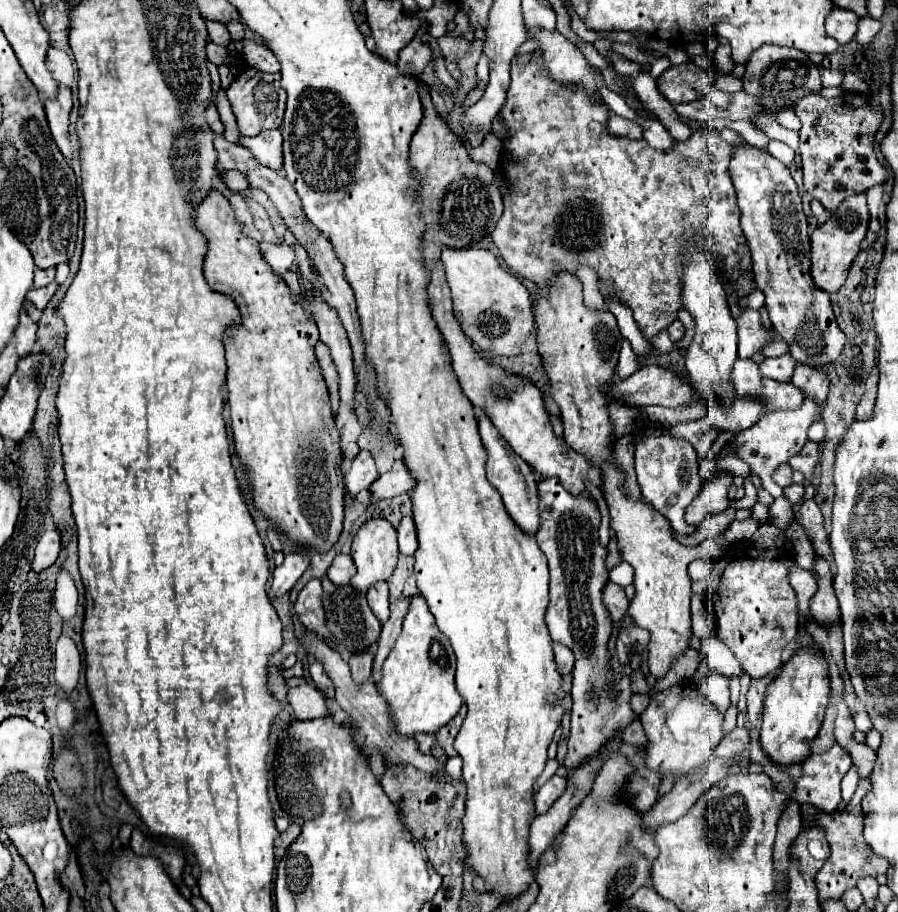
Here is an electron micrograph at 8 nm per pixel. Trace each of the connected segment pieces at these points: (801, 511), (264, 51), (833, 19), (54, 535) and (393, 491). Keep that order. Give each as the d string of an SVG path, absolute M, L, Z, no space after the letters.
M804 500L796 512L796 518L800 520L800 524L806 530L806 536L810 538L814 552L822 558L828 558L832 554L832 548L828 544L828 534L824 528L824 518L820 508L816 506L814 500Z
M244 40L244 50L242 50L242 52L244 52L244 60L246 60L250 66L262 70L262 72L278 72L278 70L280 70L278 58L276 58L274 52L272 52L268 46L264 46L264 44L256 44L256 42L252 42L252 40Z
M832 6L826 18L826 32L840 44L846 44L856 36L856 24L858 24L858 16L854 12Z
M48 530L42 534L42 538L36 544L36 552L34 552L34 560L32 560L32 570L44 570L48 566L54 564L54 560L60 554L60 544L62 544L62 536L60 530Z
M398 458L392 466L390 472L382 474L372 486L370 486L370 492L376 496L376 498L394 498L398 494L406 494L410 492L412 488L416 486L416 480L412 478L410 470L406 468L406 462L402 458Z

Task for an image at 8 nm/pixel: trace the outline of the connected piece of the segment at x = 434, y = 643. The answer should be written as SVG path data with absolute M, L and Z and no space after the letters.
M416 594L404 618L402 634L382 666L382 678L378 682L378 692L384 696L400 736L414 738L416 734L434 734L458 714L464 702L454 686L454 668L456 656L448 638L438 632L426 600Z

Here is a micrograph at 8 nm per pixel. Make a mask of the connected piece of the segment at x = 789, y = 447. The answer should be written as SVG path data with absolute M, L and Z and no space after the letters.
M804 400L798 410L778 410L778 412L774 412L774 414L764 414L752 428L738 432L738 434L734 436L734 440L730 442L732 452L734 452L740 460L744 460L744 462L750 466L752 472L756 472L756 474L760 476L764 488L774 496L774 502L772 502L772 506L770 506L770 518L772 518L774 526L778 526L780 530L786 530L786 528L792 524L794 514L792 514L792 504L790 504L788 498L784 496L782 488L772 480L772 472L774 472L780 464L788 462L794 454L798 454L798 452L802 450L802 446L804 446L806 440L808 440L808 438L806 438L808 428L810 428L810 424L816 420L814 414L816 414L814 402Z

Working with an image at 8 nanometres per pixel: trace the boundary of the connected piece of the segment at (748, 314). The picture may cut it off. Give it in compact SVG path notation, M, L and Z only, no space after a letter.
M744 310L740 318L736 320L736 324L738 324L738 356L740 358L750 358L774 336L774 332L766 332L760 326L758 310Z

